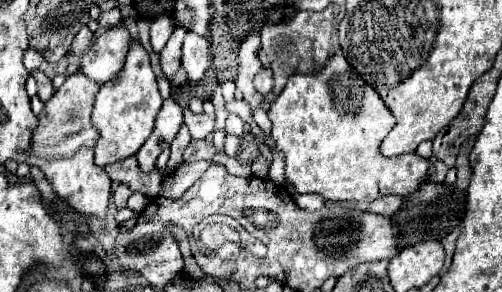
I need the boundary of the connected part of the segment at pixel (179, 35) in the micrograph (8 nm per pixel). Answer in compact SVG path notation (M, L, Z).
M176 28L166 44L166 48L160 52L160 64L162 64L162 72L166 74L166 78L172 82L174 74L180 68L180 48L182 48L182 40L184 40L186 30L184 28Z

